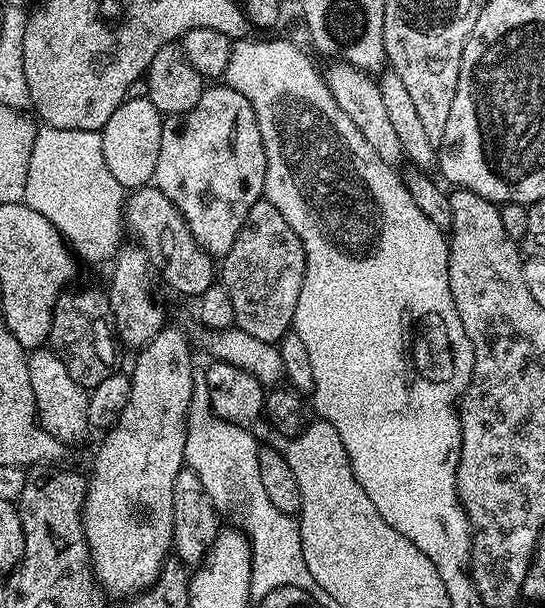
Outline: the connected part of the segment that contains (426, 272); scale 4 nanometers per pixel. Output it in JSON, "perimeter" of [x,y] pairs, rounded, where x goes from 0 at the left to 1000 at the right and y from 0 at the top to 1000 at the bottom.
{"perimeter":[[[457,59],[446,66],[426,69],[426,90],[422,92],[422,105],[415,112],[411,128],[417,140],[428,141],[437,151],[444,151],[444,158],[451,158],[451,164],[459,164],[459,171],[466,178],[466,191],[473,197],[473,217],[481,217],[481,237],[488,243],[488,303],[484,304],[484,326],[495,336],[503,336],[503,342],[510,342],[510,349],[517,349],[517,362],[525,362],[525,368],[532,368],[532,375],[539,375],[539,382],[547,388],[547,395],[554,395],[558,403],[558,419],[561,421],[561,441],[558,442],[558,459],[554,461],[554,480],[547,480],[547,507],[536,521],[534,541],[547,553],[547,559],[554,559],[554,566],[561,571],[561,581],[569,586],[569,605],[576,605],[576,638],[569,650],[569,661],[580,666],[580,674],[593,692],[613,697],[613,704],[620,711],[620,717],[628,717],[628,730],[635,730],[635,750],[642,757],[642,763],[650,770],[650,783],[657,789],[657,796],[664,796],[664,803],[672,809],[672,816],[679,816],[679,824],[686,827],[686,836],[694,836],[694,849],[701,849],[701,855],[708,855],[708,862],[716,862],[716,868],[723,868],[730,875],[738,875],[738,882],[745,882],[745,888],[752,888],[760,895],[760,901],[767,901],[789,921],[789,928],[796,928],[804,934],[804,947],[811,951],[851,951],[851,936],[855,944],[866,944],[866,863],[859,859],[855,842],[844,827],[844,817],[837,808],[837,765],[844,755],[844,683],[840,679],[840,663],[851,650],[851,641],[866,630],[866,607],[870,605],[870,572],[862,566],[862,559],[855,553],[855,539],[848,539],[848,526],[840,526],[840,507],[833,500],[833,487],[826,480],[826,447],[822,446],[822,391],[817,380],[804,375],[804,368],[796,368],[796,362],[782,362],[782,355],[774,349],[774,342],[767,342],[767,336],[760,336],[760,329],[752,322],[749,311],[741,306],[741,298],[732,285],[725,286],[721,275],[701,263],[701,257],[694,257],[694,250],[686,250],[686,243],[679,243],[679,237],[672,237],[672,230],[664,225],[664,217],[657,217],[657,211],[650,211],[650,202],[642,197],[642,191],[635,191],[635,184],[628,184],[628,178],[620,178],[620,171],[613,164],[613,158],[606,151],[606,145],[594,135],[594,123],[580,109],[541,76],[536,69],[527,69],[521,63],[492,63],[499,59]]]}

